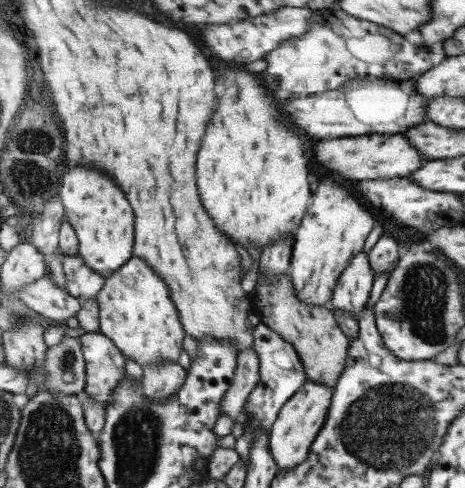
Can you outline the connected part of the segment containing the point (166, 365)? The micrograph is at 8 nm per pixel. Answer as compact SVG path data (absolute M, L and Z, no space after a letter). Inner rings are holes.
M164 360L159 365L142 367L145 396L151 400L170 400L187 381L185 368L176 360Z

